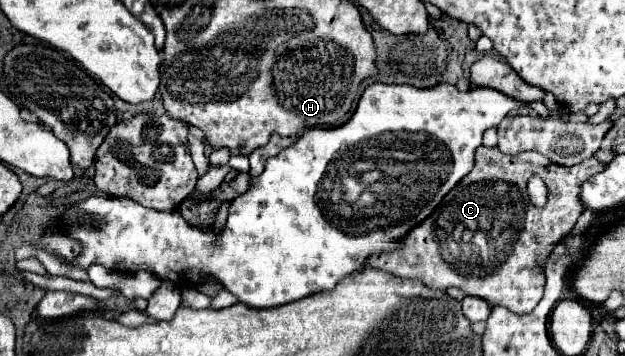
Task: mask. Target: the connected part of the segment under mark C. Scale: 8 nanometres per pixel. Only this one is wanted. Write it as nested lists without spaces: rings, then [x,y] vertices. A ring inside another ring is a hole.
[[[479,146],[475,154],[475,166],[447,198],[437,206],[437,210],[419,226],[415,226],[405,236],[405,246],[395,252],[383,252],[371,256],[367,266],[391,272],[399,278],[415,278],[425,286],[435,290],[447,290],[449,286],[461,288],[465,296],[477,296],[489,302],[491,306],[505,306],[515,314],[529,314],[543,296],[543,258],[553,252],[553,246],[565,238],[575,226],[577,218],[583,214],[583,202],[579,200],[579,186],[587,182],[591,176],[605,170],[605,162],[597,158],[587,158],[581,164],[571,168],[549,162],[539,152],[523,152],[517,156],[507,156],[497,148]],[[531,176],[541,176],[547,184],[547,190],[555,192],[555,202],[547,202],[545,208],[535,208],[527,198],[527,180]]]

